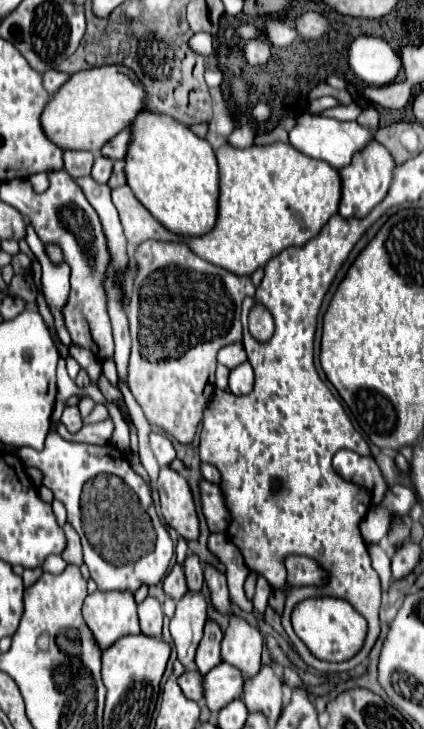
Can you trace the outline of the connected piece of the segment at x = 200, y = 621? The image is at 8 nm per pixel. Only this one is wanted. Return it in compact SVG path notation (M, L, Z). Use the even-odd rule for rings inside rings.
M186 593L176 605L176 613L170 621L170 635L178 653L178 661L186 671L196 669L194 653L202 639L202 629L206 623L208 599L202 593Z

